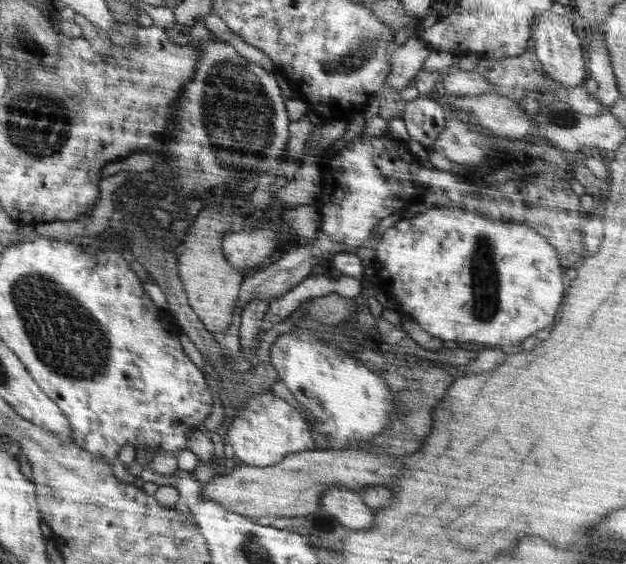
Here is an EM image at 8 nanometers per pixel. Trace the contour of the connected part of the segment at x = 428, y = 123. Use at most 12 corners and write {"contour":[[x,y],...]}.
{"contour":[[431,97],[405,103],[410,139],[428,149],[444,130],[444,108]]}

